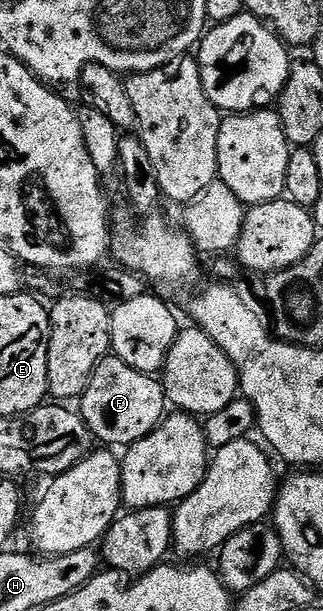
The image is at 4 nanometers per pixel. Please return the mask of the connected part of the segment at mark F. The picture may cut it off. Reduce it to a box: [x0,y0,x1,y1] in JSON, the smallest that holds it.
[79,353,165,449]

